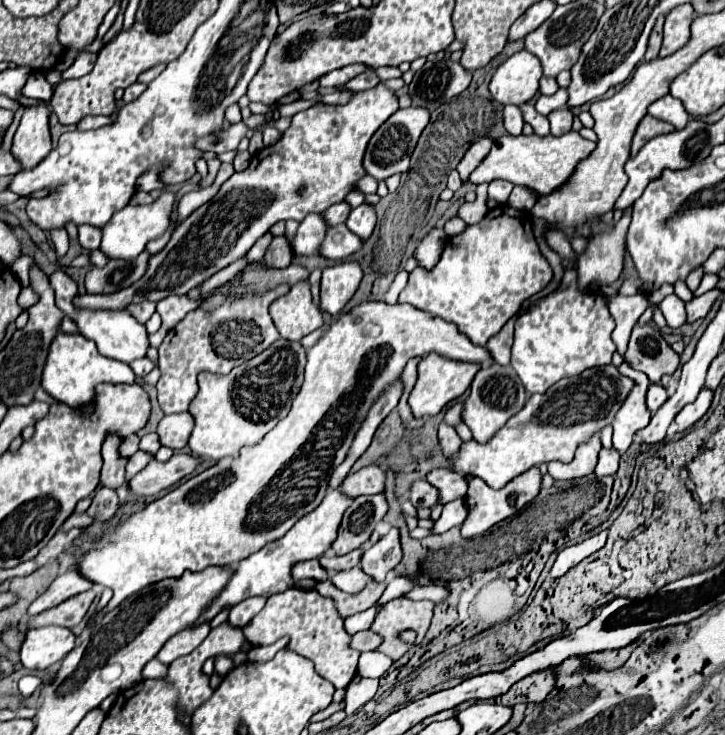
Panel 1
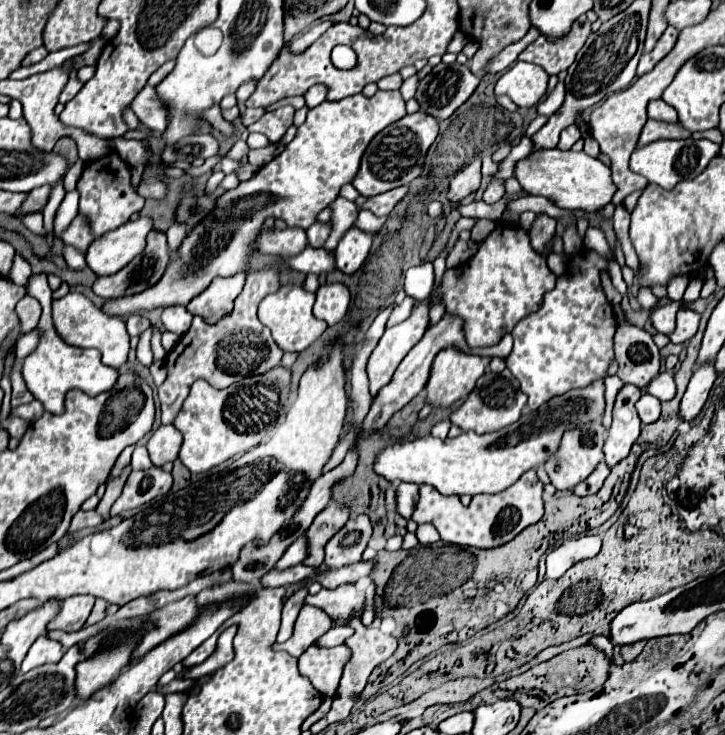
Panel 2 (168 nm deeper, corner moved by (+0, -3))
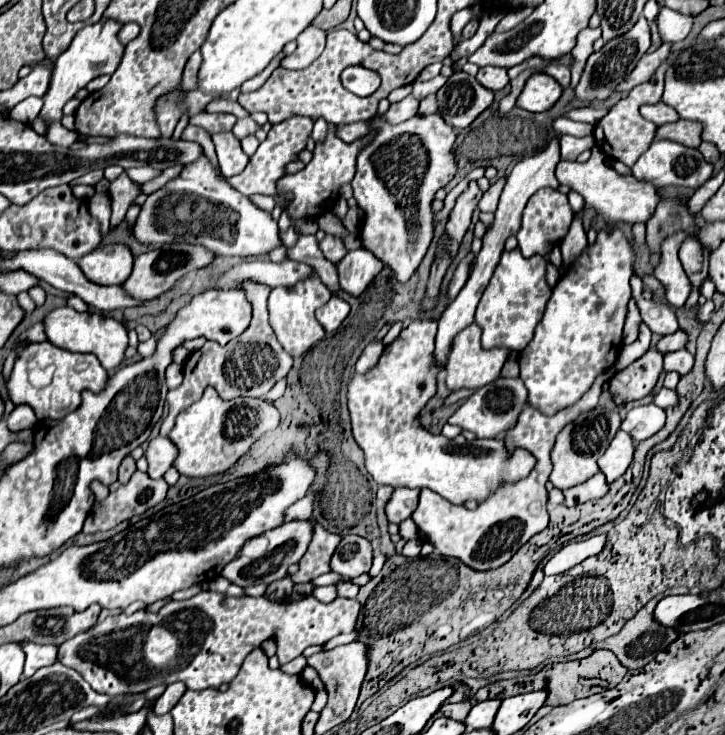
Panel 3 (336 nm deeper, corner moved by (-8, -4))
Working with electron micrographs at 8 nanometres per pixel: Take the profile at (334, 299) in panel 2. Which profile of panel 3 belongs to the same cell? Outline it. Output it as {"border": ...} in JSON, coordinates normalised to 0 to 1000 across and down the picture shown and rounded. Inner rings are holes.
{"border":[[[458,403],[447,416],[441,416],[436,422],[436,433],[444,441],[444,446],[452,454],[458,454],[458,452],[463,452],[469,446],[469,441],[480,430],[480,424],[483,424],[480,411],[474,411],[469,403]]]}

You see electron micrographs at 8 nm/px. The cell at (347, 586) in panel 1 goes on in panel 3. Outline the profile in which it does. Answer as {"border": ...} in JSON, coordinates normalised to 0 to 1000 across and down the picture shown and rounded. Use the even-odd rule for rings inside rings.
{"border":[[[284,803],[262,816],[229,819],[218,833],[190,830],[179,838],[177,835],[149,838],[143,846],[102,865],[99,871],[91,871],[80,882],[77,901],[102,909],[105,914],[113,917],[113,922],[127,933],[130,941],[149,944],[149,947],[199,944],[201,939],[218,933],[218,928],[237,931],[246,925],[254,928],[257,936],[262,939],[303,936],[306,931],[314,931],[328,917],[337,895],[350,882],[356,882],[364,871],[381,873],[381,893],[386,903],[394,903],[408,893],[414,893],[425,879],[444,879],[466,863],[486,860],[497,827],[499,824],[491,816],[480,816],[480,814],[463,814],[455,822],[444,822],[433,811],[419,811],[414,816],[403,816],[400,811],[383,816],[370,816],[367,811],[317,814],[303,805]]]}

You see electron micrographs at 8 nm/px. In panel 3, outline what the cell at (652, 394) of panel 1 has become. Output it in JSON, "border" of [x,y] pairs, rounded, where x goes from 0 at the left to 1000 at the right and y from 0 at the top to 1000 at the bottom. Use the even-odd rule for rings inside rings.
{"border":[[[902,550],[872,555],[863,569],[858,571],[858,585],[872,593],[872,599],[880,604],[897,593],[902,593],[919,574],[919,563],[913,555]]]}

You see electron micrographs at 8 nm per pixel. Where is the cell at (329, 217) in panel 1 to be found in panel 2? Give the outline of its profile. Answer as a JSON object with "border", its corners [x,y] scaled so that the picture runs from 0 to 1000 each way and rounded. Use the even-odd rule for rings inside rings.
{"border":[[[436,301],[422,317],[425,317],[425,333],[428,336],[444,336],[450,331],[450,325],[455,322],[455,314],[458,314],[458,303],[450,301],[450,303],[441,303]]]}

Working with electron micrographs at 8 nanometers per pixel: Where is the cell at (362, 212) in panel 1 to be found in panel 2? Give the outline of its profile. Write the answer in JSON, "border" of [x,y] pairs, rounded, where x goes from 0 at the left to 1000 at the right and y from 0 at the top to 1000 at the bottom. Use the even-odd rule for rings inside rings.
{"border":[[[483,309],[463,336],[463,363],[474,371],[488,371],[505,355],[510,333],[513,333],[510,317],[494,309]]]}

